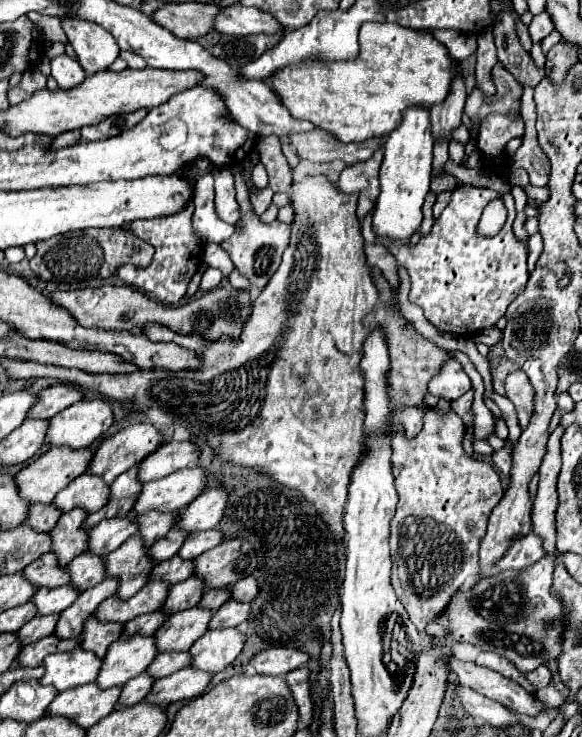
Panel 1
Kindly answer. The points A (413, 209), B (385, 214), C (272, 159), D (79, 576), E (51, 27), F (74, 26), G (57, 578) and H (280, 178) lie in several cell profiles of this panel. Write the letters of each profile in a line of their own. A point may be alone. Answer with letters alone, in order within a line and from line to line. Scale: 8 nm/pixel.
A B
C H
D
E
F
G

